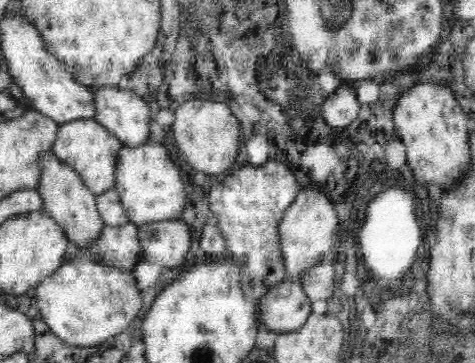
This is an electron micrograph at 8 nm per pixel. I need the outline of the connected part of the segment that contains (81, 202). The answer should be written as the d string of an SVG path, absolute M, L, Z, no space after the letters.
M52 151L44 156L38 191L44 201L43 209L62 227L71 243L75 243L81 249L96 243L105 226L96 208L96 194L83 183L70 165L62 164Z

